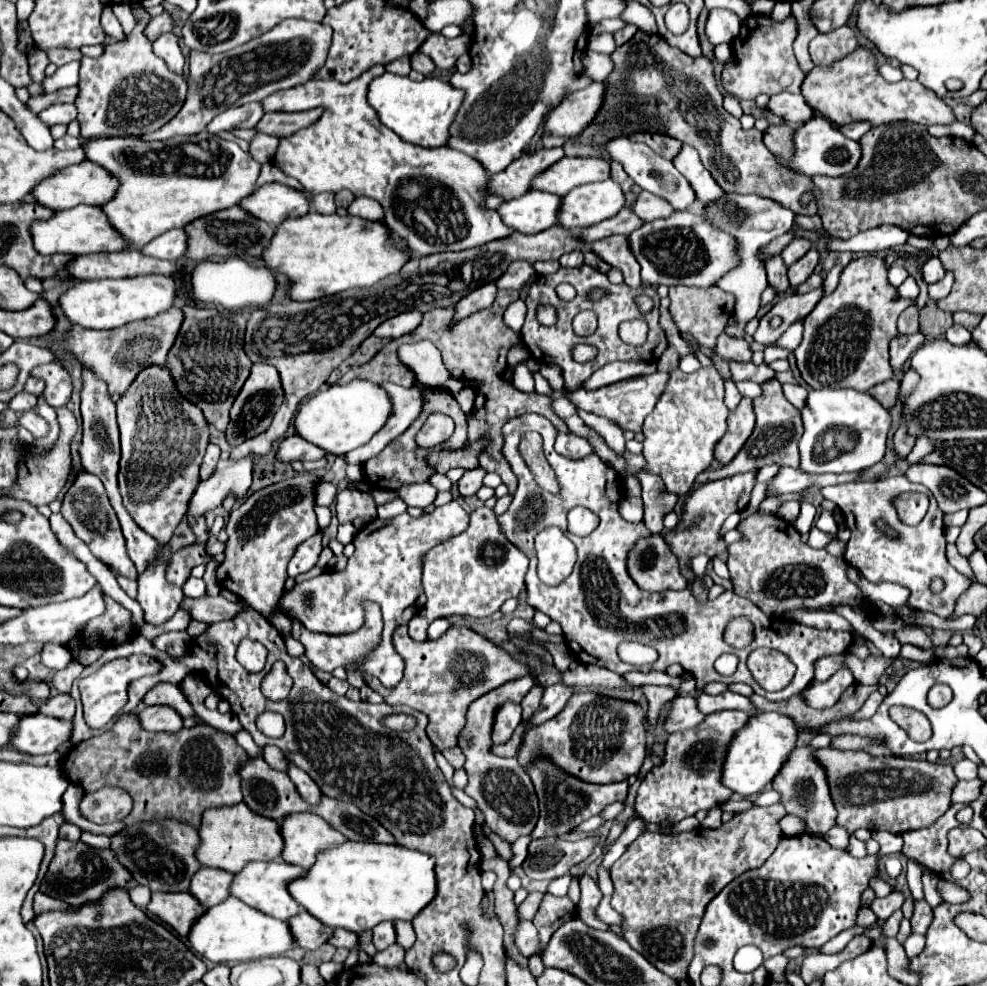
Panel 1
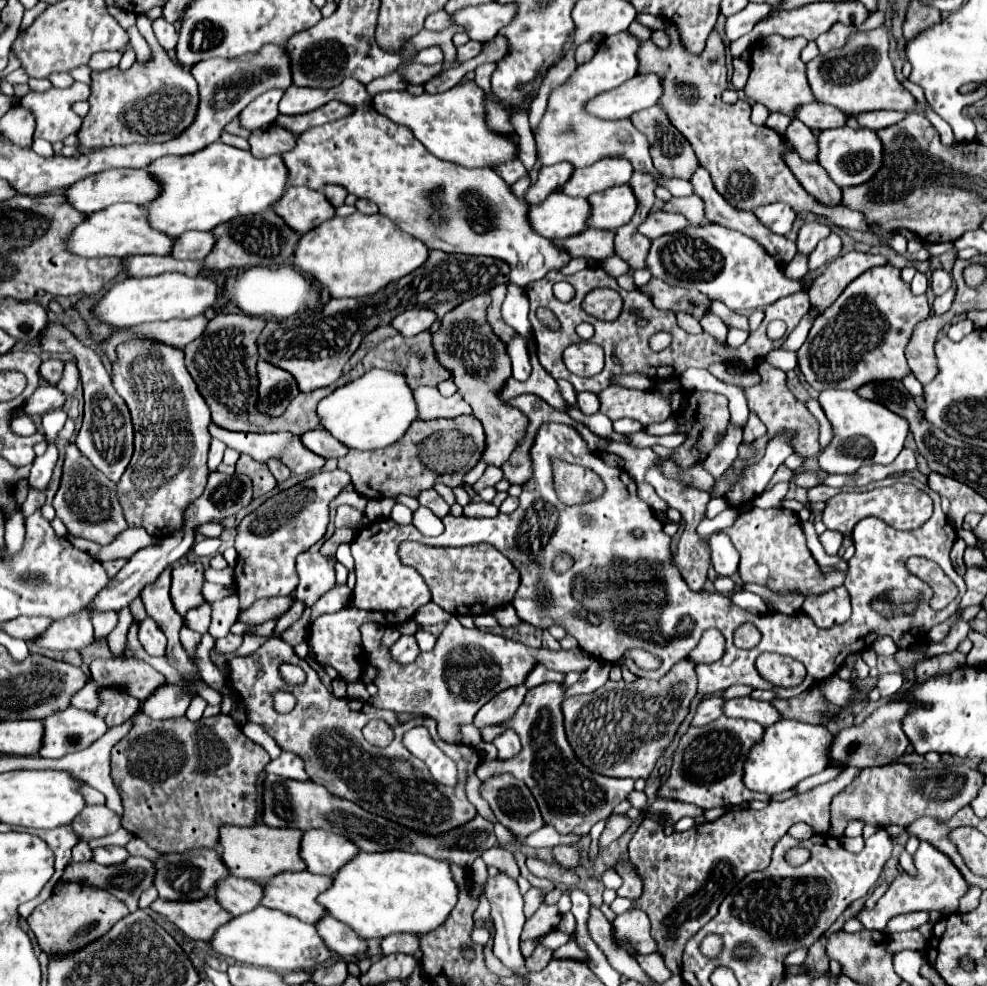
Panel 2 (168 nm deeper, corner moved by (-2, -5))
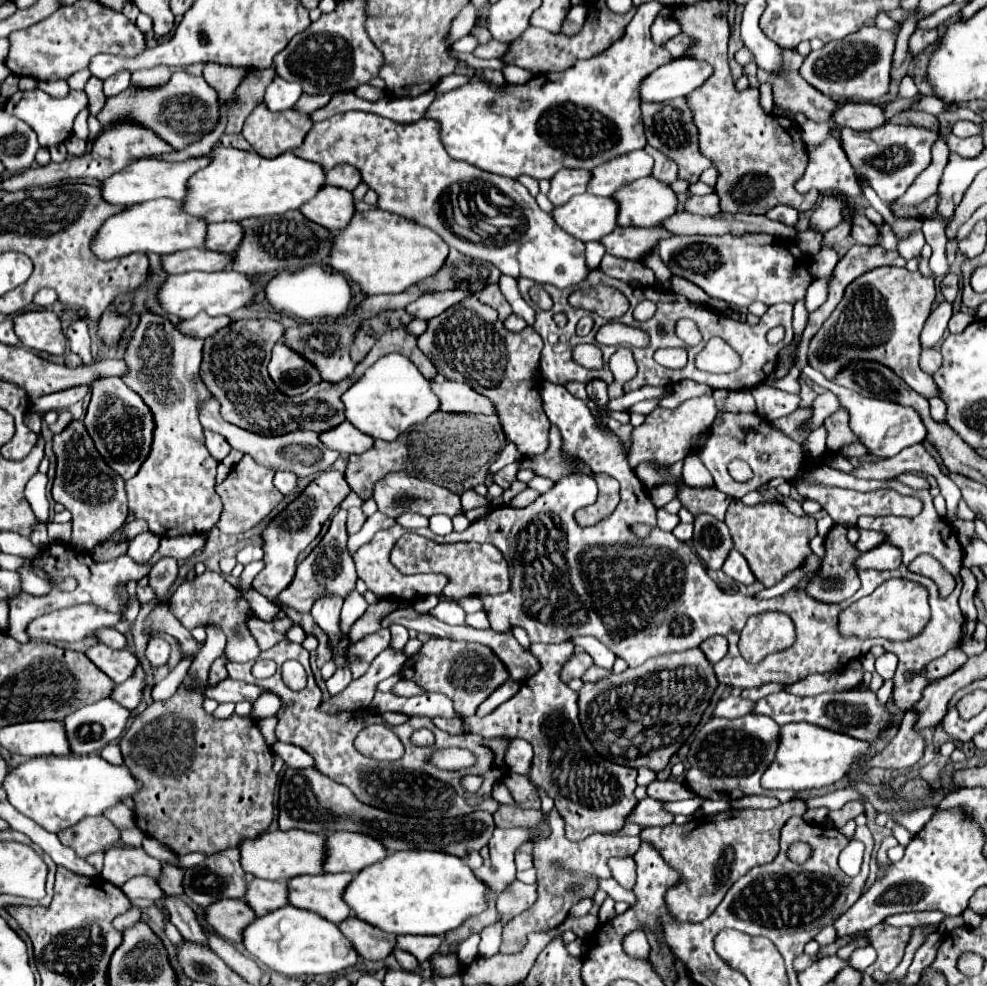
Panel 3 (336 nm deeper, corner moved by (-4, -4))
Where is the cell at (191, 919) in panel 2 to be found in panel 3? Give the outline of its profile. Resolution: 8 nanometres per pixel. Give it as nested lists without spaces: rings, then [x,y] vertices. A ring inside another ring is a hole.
[[[220,900],[206,908],[208,926],[234,944],[242,942],[244,928],[256,918],[256,912],[246,904],[246,900]]]

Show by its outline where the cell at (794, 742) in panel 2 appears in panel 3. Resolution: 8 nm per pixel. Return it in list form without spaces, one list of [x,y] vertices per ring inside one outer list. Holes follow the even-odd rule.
[[[786,724],[780,728],[780,732],[782,744],[778,748],[778,758],[774,758],[774,764],[770,764],[762,776],[764,788],[812,790],[830,786],[860,766],[870,750],[870,742],[846,736],[842,732],[830,732],[814,724]]]

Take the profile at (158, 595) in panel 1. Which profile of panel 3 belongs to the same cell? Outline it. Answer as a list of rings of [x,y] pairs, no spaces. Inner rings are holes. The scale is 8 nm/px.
[[[160,636],[150,638],[150,642],[146,646],[146,658],[148,658],[152,668],[166,666],[166,662],[170,658],[170,644],[164,638],[160,638]]]

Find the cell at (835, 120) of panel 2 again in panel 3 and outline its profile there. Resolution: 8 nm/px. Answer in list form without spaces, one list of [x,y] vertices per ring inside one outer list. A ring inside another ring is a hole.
[[[844,104],[838,112],[834,112],[834,122],[852,130],[872,130],[886,124],[884,112],[878,104]]]

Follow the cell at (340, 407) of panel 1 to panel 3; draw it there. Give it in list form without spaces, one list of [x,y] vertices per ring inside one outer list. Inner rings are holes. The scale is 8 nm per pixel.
[[[390,352],[370,366],[364,376],[344,392],[342,402],[346,406],[346,418],[356,428],[382,440],[396,440],[406,428],[424,422],[440,406],[438,396],[430,388],[430,380],[426,380],[422,372],[398,352]]]

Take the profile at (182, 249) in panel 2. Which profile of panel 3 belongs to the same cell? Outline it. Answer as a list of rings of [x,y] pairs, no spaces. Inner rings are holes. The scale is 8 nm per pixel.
[[[240,222],[210,224],[206,236],[206,248],[216,252],[236,252],[242,238],[244,238],[244,228]]]

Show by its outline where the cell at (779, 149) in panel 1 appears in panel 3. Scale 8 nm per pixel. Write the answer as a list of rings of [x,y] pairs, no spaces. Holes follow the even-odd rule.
[[[854,212],[854,228],[852,228],[852,238],[858,244],[874,246],[878,242],[878,226],[874,226],[864,212]]]

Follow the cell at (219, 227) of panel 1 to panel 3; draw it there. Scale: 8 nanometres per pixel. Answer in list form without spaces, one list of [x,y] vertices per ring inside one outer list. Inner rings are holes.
[[[300,210],[286,212],[282,216],[250,218],[250,220],[244,220],[242,226],[246,228],[246,236],[232,264],[232,270],[236,272],[258,276],[258,274],[270,274],[280,270],[302,270],[310,264],[328,268],[328,258],[330,258],[336,234],[320,224],[314,224]]]

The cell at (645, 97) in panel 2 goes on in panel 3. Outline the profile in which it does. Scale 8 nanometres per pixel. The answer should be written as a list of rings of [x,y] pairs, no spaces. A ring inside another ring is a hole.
[[[676,58],[670,64],[652,72],[650,78],[642,82],[642,100],[644,102],[666,102],[678,96],[688,96],[700,84],[712,76],[714,68],[696,58]]]

